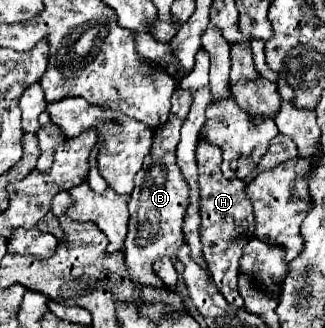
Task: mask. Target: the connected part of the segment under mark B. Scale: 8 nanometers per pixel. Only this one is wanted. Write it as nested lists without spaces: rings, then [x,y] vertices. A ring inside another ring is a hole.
[[[176,88],[172,94],[172,108],[168,122],[154,132],[150,154],[144,158],[142,170],[136,174],[136,188],[130,194],[130,222],[124,242],[125,261],[129,278],[138,286],[164,286],[152,268],[156,258],[176,258],[176,252],[186,244],[182,224],[188,208],[188,184],[176,164],[176,144],[180,138],[180,126],[190,110],[190,94]]]

